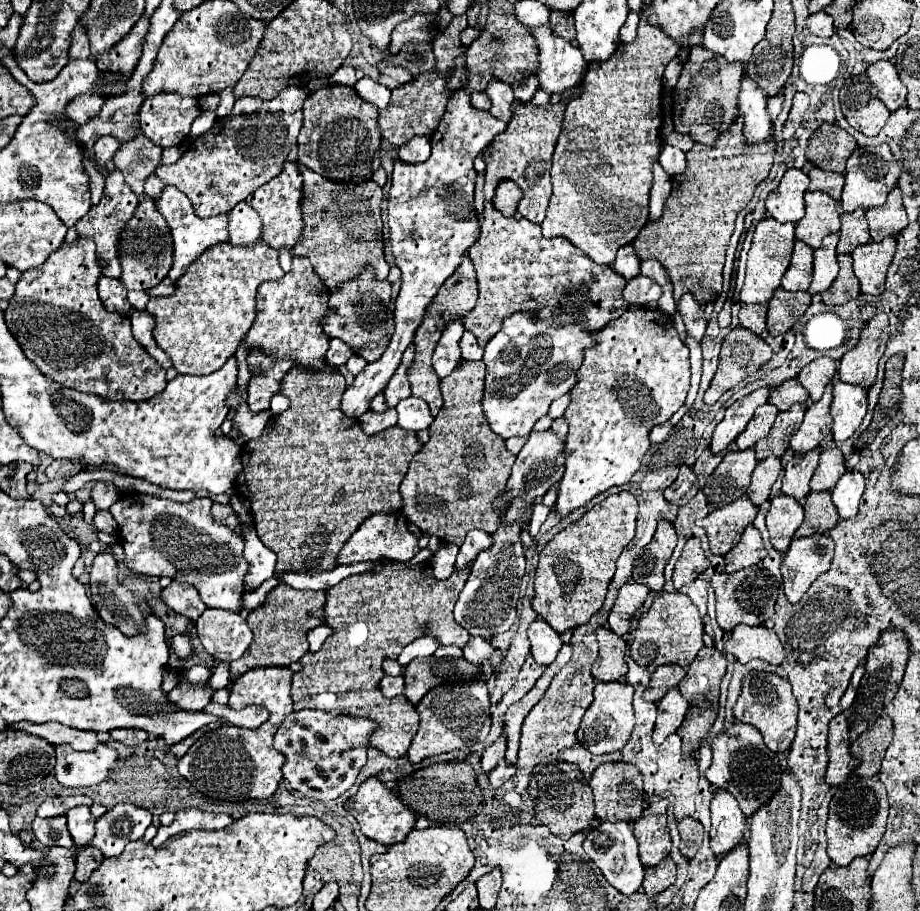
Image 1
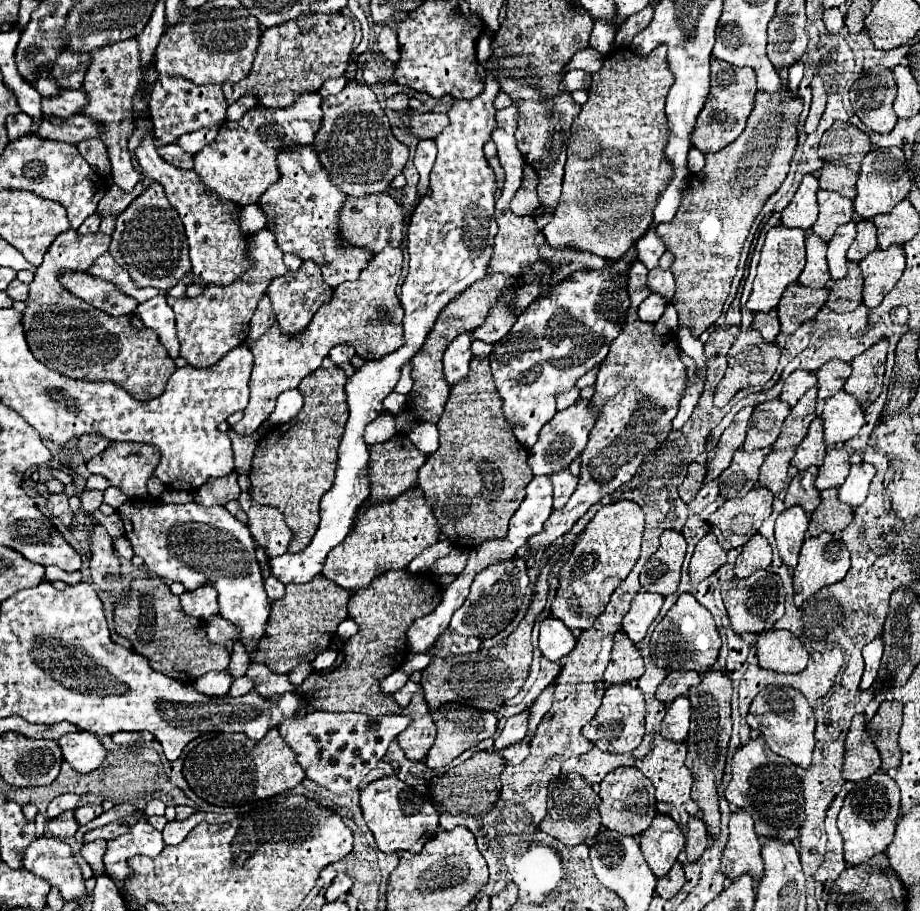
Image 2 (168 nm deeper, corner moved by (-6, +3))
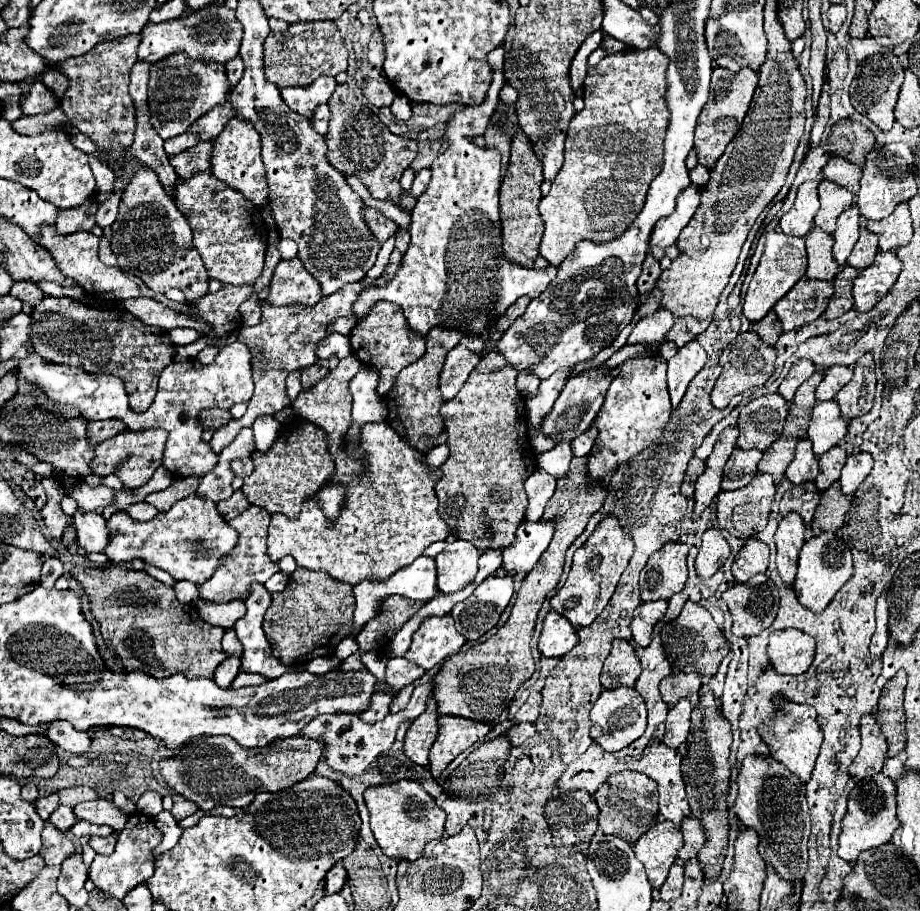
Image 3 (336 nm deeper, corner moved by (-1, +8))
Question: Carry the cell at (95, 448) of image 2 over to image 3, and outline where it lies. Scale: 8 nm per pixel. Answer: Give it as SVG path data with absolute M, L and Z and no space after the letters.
M105 420L105 422L87 422L87 432L89 432L89 444L97 446L107 438L117 436L119 432L125 430L125 424L119 420Z

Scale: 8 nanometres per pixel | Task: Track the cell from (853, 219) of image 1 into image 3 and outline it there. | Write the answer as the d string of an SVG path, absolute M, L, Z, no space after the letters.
M859 228L859 240L853 248L853 252L849 254L847 258L847 264L849 266L855 266L855 268L865 268L873 262L875 254L877 254L877 234L873 232L867 232L867 228Z

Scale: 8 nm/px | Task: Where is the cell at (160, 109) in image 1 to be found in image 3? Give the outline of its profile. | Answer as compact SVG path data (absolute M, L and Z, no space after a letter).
M175 54L159 60L151 66L149 78L149 110L151 124L157 134L167 140L177 134L183 134L197 118L201 118L211 108L225 104L231 84L227 80L225 68L219 64L205 64L199 60L191 60L189 56Z

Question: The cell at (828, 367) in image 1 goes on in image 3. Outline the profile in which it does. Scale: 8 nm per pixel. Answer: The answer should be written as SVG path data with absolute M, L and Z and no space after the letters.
M835 364L835 366L829 366L825 368L825 376L821 380L821 384L817 386L817 400L831 400L835 398L835 394L851 380L853 376L853 370L849 366L841 366L841 364Z

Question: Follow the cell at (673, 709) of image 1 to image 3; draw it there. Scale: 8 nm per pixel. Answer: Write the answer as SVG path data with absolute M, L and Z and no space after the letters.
M685 698L685 700L679 700L667 714L667 730L665 730L665 736L663 736L663 742L671 748L677 748L679 744L685 742L687 734L689 734L689 716L691 716L691 702Z

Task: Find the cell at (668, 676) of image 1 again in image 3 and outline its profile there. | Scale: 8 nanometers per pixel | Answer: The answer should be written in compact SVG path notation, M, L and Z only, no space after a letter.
M673 672L665 680L661 680L661 684L659 684L661 698L669 706L677 704L679 698L697 696L699 688L701 688L701 674L697 674L697 672L691 672L691 674Z

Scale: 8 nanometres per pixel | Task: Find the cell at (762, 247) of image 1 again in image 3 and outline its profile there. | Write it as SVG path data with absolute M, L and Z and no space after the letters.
M767 232L765 238L765 250L763 256L759 260L759 266L753 274L753 280L749 284L749 290L745 294L745 302L743 302L743 316L749 322L757 322L761 320L779 298L783 298L793 284L805 276L805 268L807 268L807 254L805 254L805 242L799 236L787 236L783 232Z

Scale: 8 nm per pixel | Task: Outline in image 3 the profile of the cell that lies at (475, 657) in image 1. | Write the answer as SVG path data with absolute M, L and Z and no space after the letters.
M431 616L425 618L419 630L413 634L413 644L405 654L405 660L413 660L421 668L429 670L461 650L465 638L455 630L453 618L447 616Z

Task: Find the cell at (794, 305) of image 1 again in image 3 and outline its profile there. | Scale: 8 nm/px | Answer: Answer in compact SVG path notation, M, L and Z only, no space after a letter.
M801 278L795 284L795 288L791 288L775 304L773 310L777 312L783 330L793 330L797 326L817 320L825 312L831 296L833 296L833 282Z

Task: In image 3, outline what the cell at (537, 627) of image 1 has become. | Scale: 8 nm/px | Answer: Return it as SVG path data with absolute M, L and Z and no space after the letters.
M551 610L543 620L543 630L539 636L539 652L549 658L559 658L567 654L575 644L579 642L579 636L571 622Z

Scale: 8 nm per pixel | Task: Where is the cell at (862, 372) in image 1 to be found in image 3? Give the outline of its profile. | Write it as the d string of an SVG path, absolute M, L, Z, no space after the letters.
M865 354L861 356L853 366L853 380L845 384L835 400L841 406L841 414L845 420L851 420L855 416L861 416L871 410L873 396L875 396L875 364L873 356Z

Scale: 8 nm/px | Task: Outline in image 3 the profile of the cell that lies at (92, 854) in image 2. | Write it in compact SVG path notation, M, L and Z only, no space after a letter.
M113 832L111 836L107 836L107 838L99 838L99 836L89 838L89 846L91 846L97 854L111 854L113 848L115 848L115 842L117 842L117 834L115 834L115 832Z

